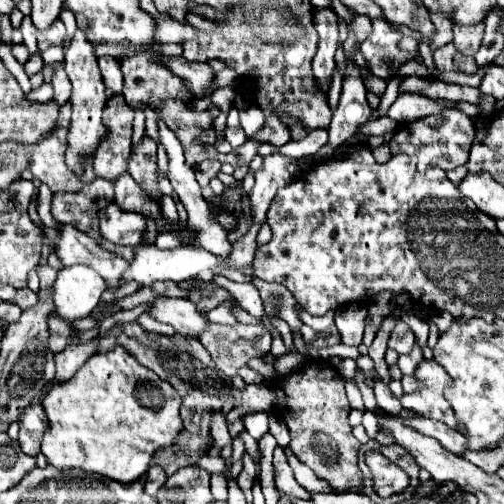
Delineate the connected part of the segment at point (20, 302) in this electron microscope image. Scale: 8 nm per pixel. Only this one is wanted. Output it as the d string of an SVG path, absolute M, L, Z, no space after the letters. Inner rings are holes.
M23 288L23 290L17 290L17 294L15 294L9 302L17 304L21 310L27 310L27 308L35 306L35 302L37 302L37 294L35 294L33 290L29 290L29 288Z

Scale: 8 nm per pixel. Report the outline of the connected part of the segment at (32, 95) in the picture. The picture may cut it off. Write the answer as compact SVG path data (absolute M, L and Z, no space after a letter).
M43 84L43 86L35 88L35 90L31 90L27 94L27 100L31 100L31 102L51 102L53 100L53 86Z

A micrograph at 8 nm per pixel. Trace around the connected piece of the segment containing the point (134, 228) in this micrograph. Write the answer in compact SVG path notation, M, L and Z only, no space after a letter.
M109 204L105 210L101 210L99 220L103 238L121 246L139 246L147 230L147 222L141 214L123 212L115 204Z

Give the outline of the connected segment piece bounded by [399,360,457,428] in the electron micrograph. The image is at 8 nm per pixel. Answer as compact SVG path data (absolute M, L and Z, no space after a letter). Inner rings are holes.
M423 360L413 376L419 382L419 390L403 394L399 400L401 406L419 416L441 420L449 428L457 428L457 418L451 414L451 408L443 396L443 388L451 384L449 374L435 360Z

